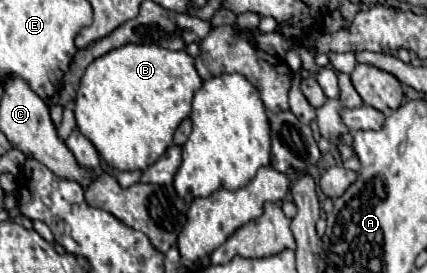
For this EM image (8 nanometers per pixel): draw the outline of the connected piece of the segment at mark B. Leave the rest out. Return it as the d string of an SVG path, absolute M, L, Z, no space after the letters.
M125 44L93 60L75 96L75 118L101 158L115 170L145 170L173 142L177 126L189 118L191 100L201 88L193 58L157 44Z

